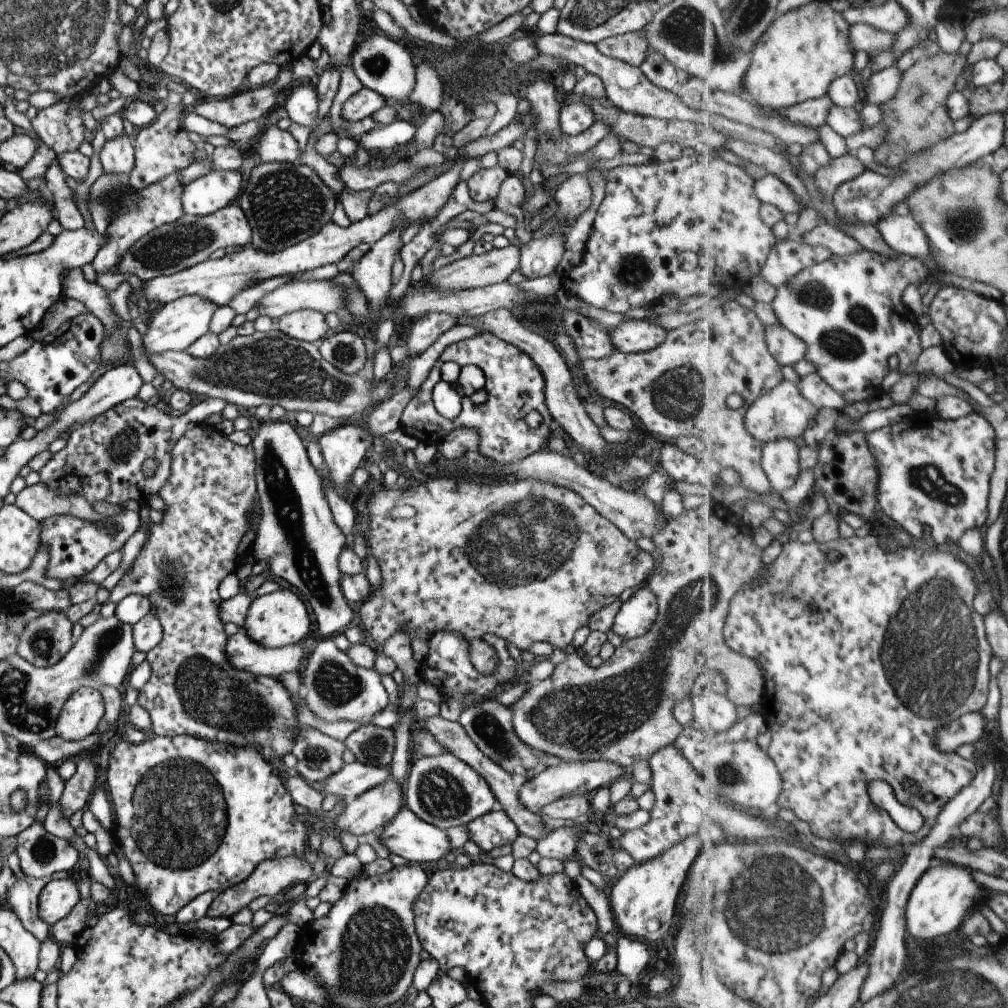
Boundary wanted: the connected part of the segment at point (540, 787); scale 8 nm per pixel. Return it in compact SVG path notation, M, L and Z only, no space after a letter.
M608 760L584 761L573 763L562 763L556 766L541 768L532 780L521 783L520 802L530 812L538 813L543 806L566 796L591 795L595 790L608 787L614 782L621 780L625 775L625 768L618 766L616 762Z

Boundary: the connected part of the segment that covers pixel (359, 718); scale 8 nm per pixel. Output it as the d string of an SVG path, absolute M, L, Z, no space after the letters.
M324 638L308 657L306 669L301 674L303 697L309 710L328 723L347 720L359 724L371 723L376 714L388 706L388 693L382 685L380 674L362 668L340 650L334 639Z

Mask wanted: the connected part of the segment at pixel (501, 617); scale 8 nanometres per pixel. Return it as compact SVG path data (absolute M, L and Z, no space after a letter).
M468 474L454 477L428 478L424 482L420 482L418 486L408 486L403 490L400 488L385 490L382 487L369 494L365 508L368 510L368 520L370 522L364 537L368 554L376 556L376 560L378 560L382 584L380 584L380 588L373 588L372 594L364 600L359 613L362 619L361 624L364 624L366 628L367 638L377 650L382 650L384 644L390 640L390 636L396 634L396 630L404 630L410 636L410 640L424 638L427 641L436 632L453 632L464 636L468 640L472 666L482 676L490 676L496 670L500 658L498 658L496 650L482 640L486 633L496 634L496 636L512 642L521 654L528 652L530 646L535 642L548 642L548 644L552 644L554 649L564 650L571 645L576 631L582 626L587 626L592 614L600 611L608 604L612 604L624 590L628 590L628 588L635 590L644 586L652 576L652 572L656 570L657 562L654 554L638 547L636 540L630 540L628 536L622 534L610 520L606 520L594 506L590 506L582 496L578 496L570 488L564 488L564 486L558 486L558 484L552 484L552 482L534 480L534 478L528 478L528 480L497 479L484 485L472 480Z

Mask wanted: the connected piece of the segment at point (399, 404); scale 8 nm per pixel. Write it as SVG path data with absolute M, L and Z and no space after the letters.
M405 386L398 394L392 395L382 404L377 404L366 420L367 430L370 430L370 434L384 439L384 435L388 432L400 429L404 408L415 394L415 390Z

